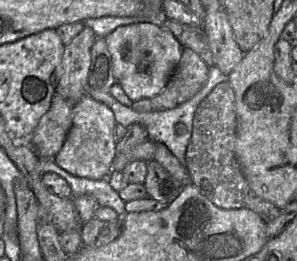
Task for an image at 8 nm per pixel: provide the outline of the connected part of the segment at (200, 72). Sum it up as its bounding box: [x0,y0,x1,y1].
[132,48,209,113]

